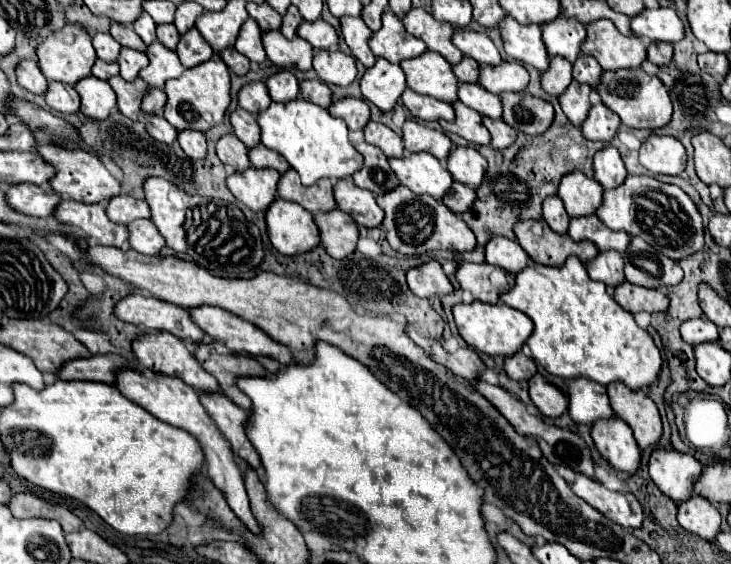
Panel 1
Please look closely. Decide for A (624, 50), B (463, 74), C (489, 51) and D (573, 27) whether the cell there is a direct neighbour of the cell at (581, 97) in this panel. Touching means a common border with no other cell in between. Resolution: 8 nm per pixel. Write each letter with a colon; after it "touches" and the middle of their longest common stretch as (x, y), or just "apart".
A: apart
B: apart
C: apart
D: apart

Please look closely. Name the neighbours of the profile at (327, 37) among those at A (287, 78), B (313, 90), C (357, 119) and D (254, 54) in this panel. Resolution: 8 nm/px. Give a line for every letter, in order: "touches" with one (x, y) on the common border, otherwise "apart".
A: apart
B: apart
C: apart
D: apart

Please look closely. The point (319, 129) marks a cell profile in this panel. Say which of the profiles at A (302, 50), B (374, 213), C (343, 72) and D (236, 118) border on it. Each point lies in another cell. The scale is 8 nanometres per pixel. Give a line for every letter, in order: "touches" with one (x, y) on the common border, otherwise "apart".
A: apart
B: touches (342, 179)
C: apart
D: touches (259, 129)

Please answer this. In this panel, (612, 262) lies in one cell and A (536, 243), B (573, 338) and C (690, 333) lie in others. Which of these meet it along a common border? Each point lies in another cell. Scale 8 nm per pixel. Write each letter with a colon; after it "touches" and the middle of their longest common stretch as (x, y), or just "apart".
A: touches (593, 258)
B: touches (596, 280)
C: apart

